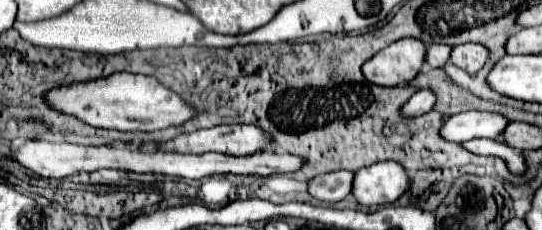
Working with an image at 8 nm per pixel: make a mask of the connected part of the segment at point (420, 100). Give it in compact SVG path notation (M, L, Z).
M430 89L416 91L400 109L402 117L420 117L434 107L434 93Z

